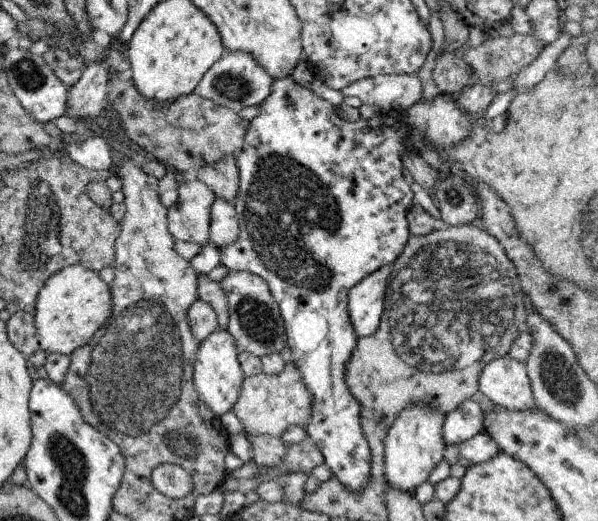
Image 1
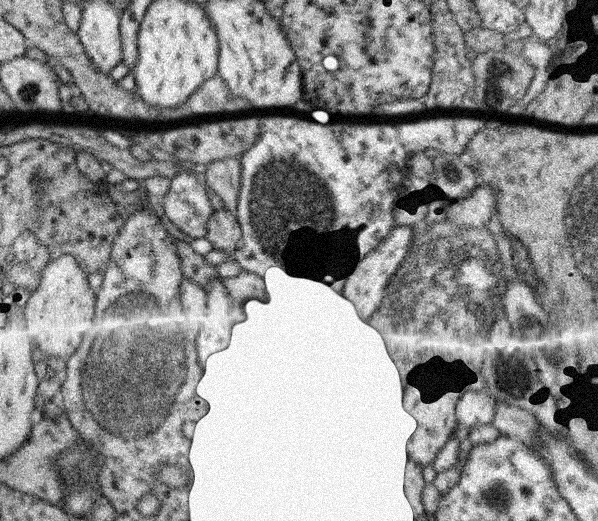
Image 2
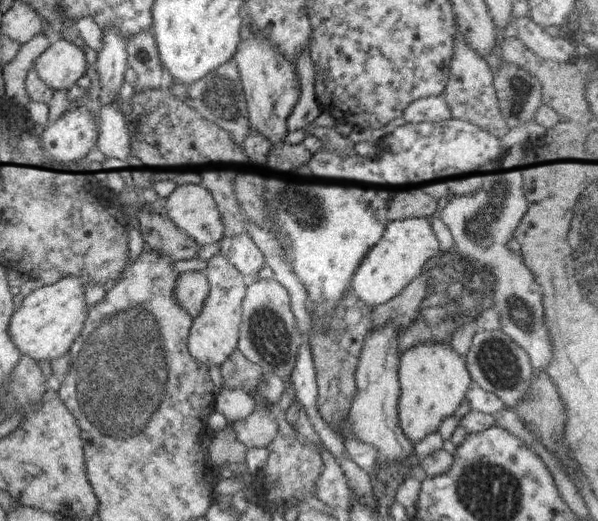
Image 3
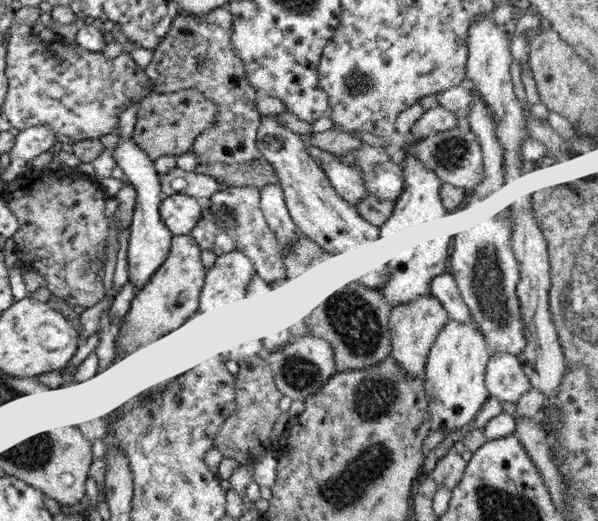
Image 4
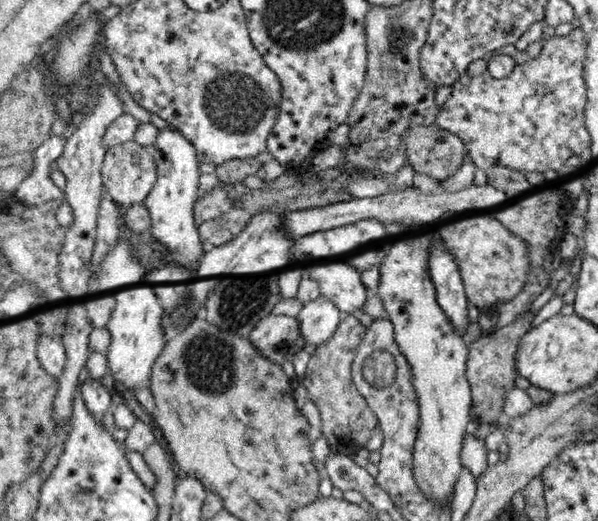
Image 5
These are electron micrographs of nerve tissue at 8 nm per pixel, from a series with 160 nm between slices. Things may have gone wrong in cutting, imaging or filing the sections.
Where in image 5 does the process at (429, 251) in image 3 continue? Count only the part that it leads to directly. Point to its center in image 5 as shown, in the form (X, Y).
(171, 200)

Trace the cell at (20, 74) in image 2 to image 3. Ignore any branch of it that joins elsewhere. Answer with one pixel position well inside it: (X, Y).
(61, 64)

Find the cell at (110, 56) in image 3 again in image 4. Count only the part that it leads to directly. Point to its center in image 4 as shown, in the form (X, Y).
(148, 243)

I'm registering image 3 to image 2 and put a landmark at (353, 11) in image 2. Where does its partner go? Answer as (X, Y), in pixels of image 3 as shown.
(359, 6)

